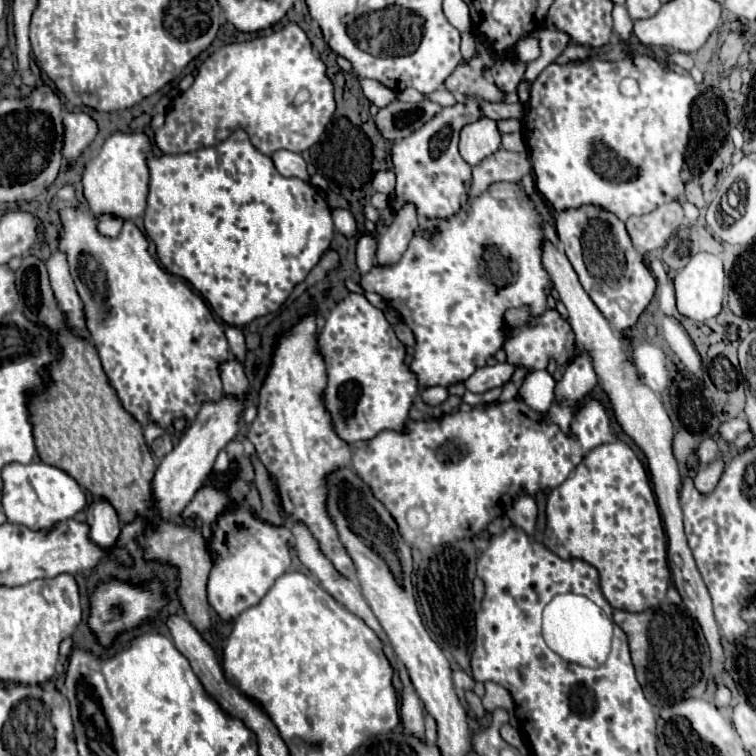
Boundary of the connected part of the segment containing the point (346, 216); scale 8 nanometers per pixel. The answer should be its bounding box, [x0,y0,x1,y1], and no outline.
[331,209,357,237]

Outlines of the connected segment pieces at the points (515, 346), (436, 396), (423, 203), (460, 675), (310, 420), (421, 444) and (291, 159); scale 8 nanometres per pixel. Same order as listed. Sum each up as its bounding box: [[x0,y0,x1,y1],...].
[[503,309,575,369],[421,387,449,407],[391,95,483,217],[453,669,475,691],[249,317,355,581],[353,397,617,551],[273,149,309,181]]

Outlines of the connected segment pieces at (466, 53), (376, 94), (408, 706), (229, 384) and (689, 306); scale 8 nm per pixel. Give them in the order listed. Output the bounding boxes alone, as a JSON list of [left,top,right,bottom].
[[460,33,475,62],[361,79,395,107],[399,667,425,739],[219,357,249,395],[675,253,725,321]]

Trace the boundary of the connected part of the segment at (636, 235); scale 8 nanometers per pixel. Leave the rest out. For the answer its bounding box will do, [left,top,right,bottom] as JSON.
[627,201,683,253]

